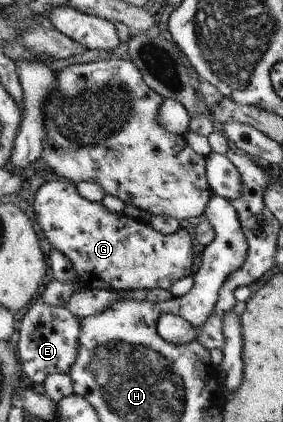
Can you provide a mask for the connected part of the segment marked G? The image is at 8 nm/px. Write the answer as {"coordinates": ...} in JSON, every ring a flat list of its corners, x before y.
{"coordinates":[[52,181,42,185,35,195,33,205,37,221,49,243,60,249,74,265,74,270,83,284,92,290,171,290,176,282,190,274,194,263,192,239,180,228,174,234,161,235,150,223,144,223,125,214,111,213,102,202,92,203,78,193,76,183,70,181]]}

